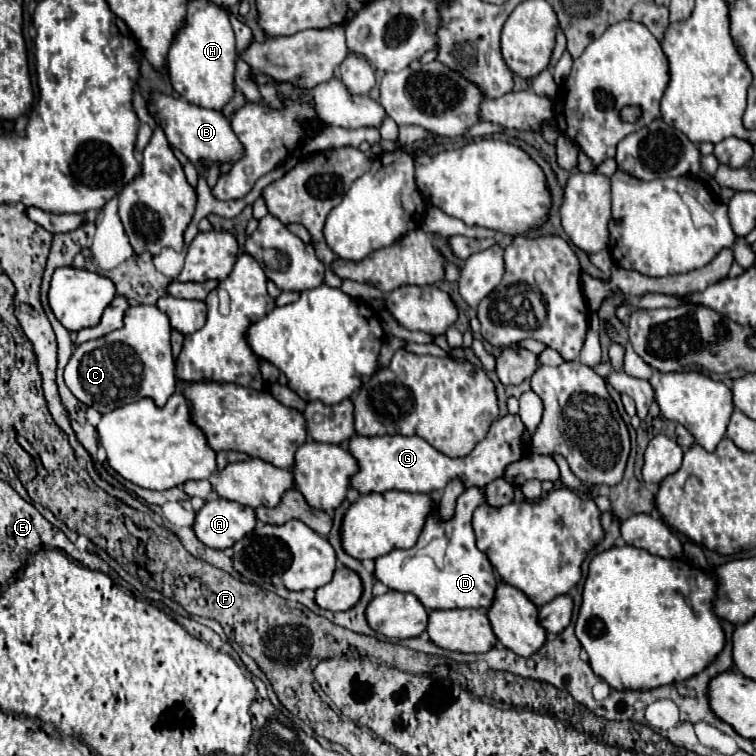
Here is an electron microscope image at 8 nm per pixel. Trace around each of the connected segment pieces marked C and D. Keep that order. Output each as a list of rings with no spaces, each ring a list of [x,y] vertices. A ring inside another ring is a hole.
[[[156,305],[128,307],[122,329],[74,349],[68,365],[64,367],[64,383],[78,401],[94,407],[98,413],[108,413],[128,403],[136,403],[142,397],[150,397],[158,407],[162,407],[176,391],[170,331],[168,315]]]
[[[468,487],[456,499],[456,511],[448,521],[444,521],[438,515],[438,511],[434,509],[426,519],[426,525],[418,537],[418,543],[412,549],[396,549],[396,551],[390,551],[388,555],[378,557],[376,567],[374,567],[374,577],[394,591],[404,591],[404,593],[416,595],[418,601],[428,611],[430,609],[456,609],[456,607],[458,609],[490,607],[492,597],[494,597],[494,587],[496,587],[494,569],[492,569],[492,563],[488,561],[488,557],[476,547],[476,537],[474,537],[474,529],[472,529],[472,513],[482,503],[486,503],[486,491],[482,487]],[[434,535],[444,535],[450,541],[444,569],[428,567],[428,569],[432,569],[430,573],[418,573],[418,567],[406,569],[404,567],[406,559],[414,559],[416,551],[420,547],[424,547]]]

